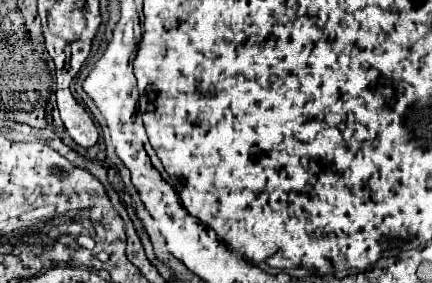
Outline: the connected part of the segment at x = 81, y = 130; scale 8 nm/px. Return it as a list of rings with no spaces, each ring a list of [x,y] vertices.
[[[56,78],[56,98],[58,98],[60,118],[72,140],[82,148],[90,148],[98,142],[98,128],[92,116],[72,96],[70,92],[72,80],[74,78]]]

